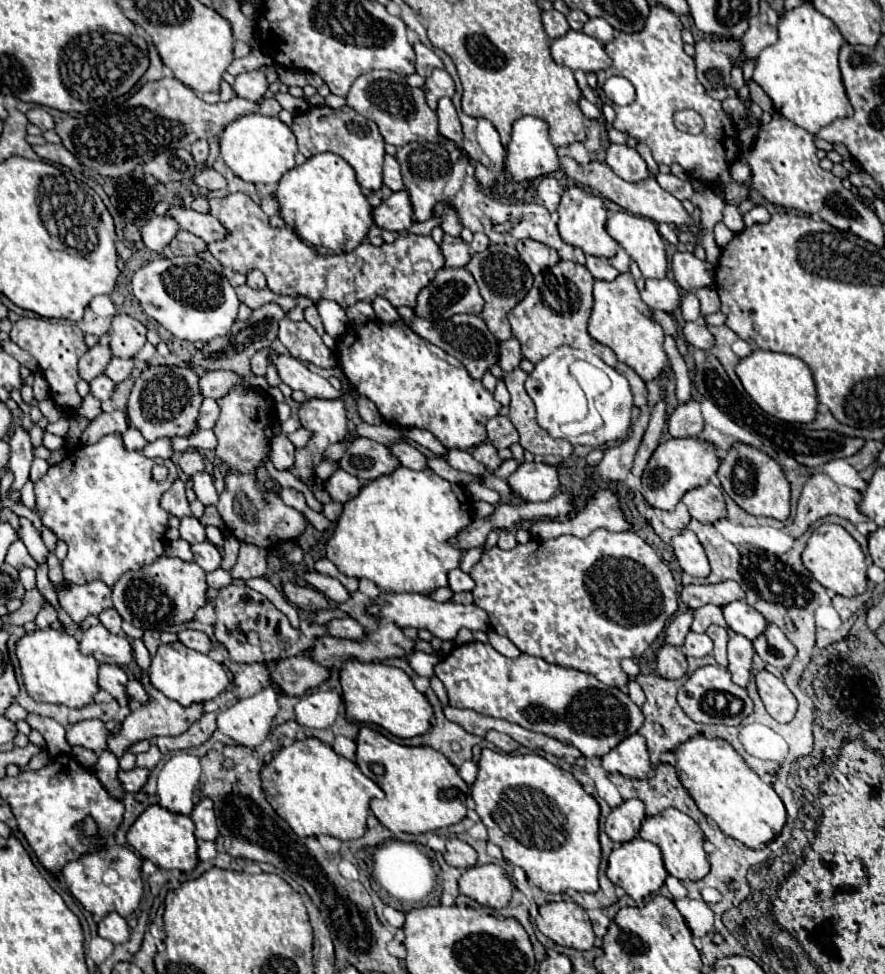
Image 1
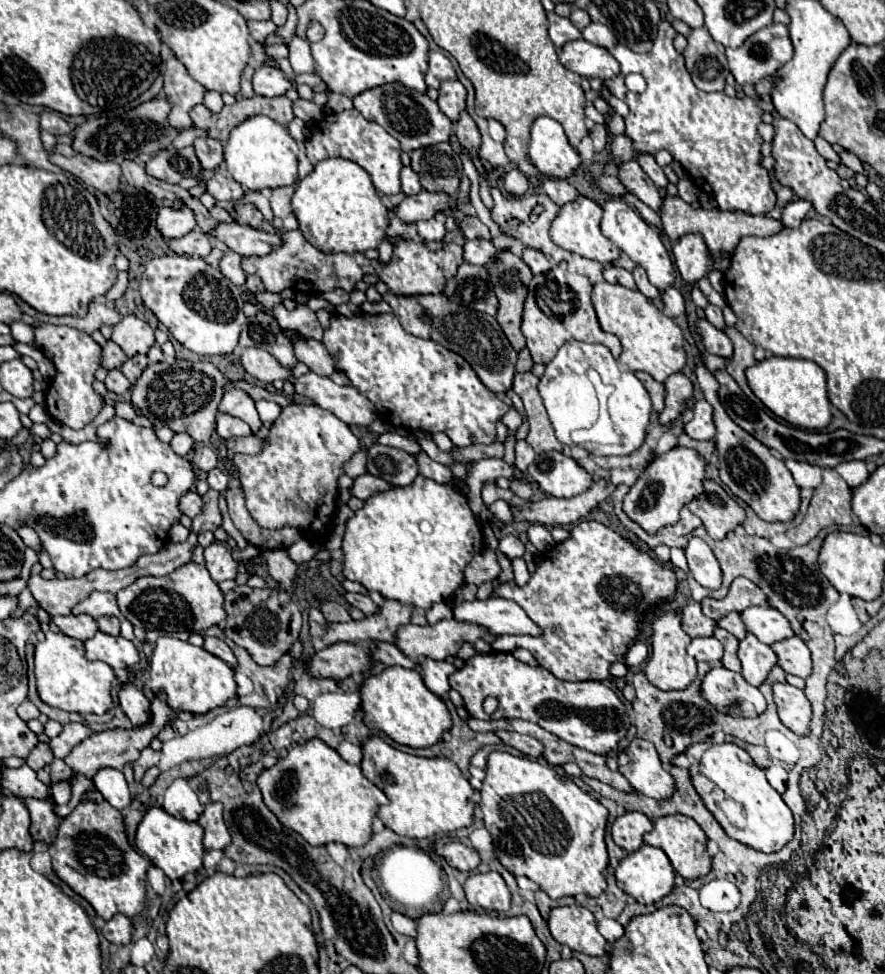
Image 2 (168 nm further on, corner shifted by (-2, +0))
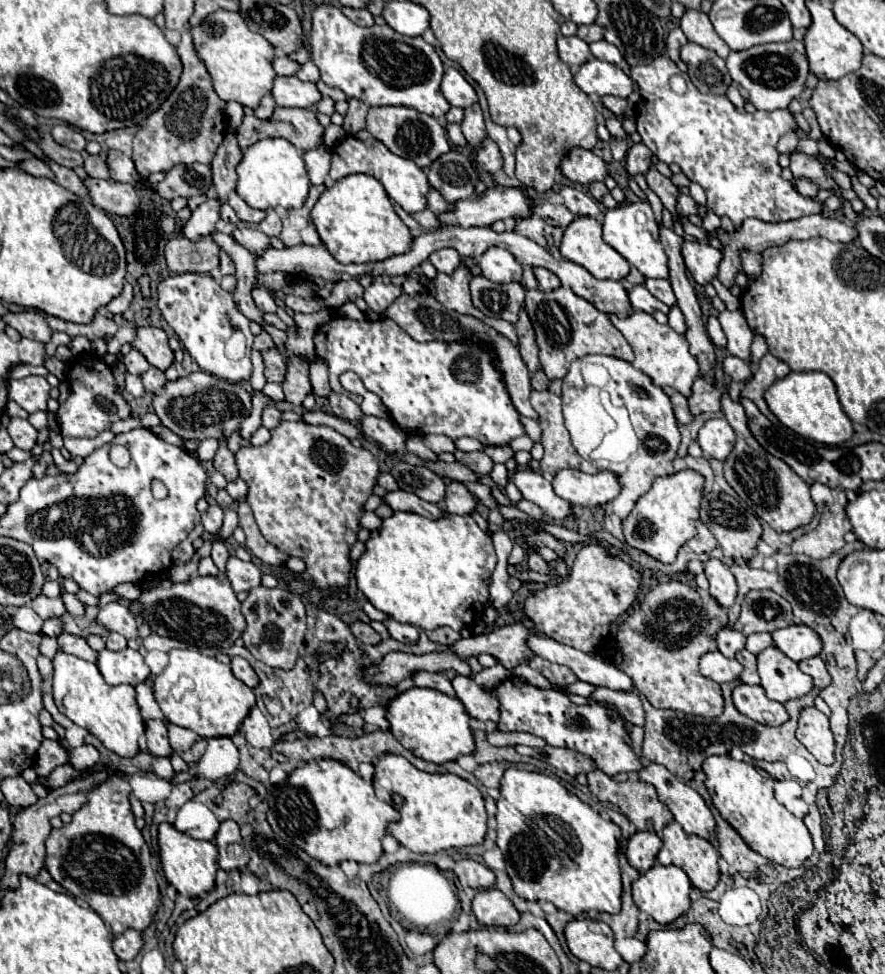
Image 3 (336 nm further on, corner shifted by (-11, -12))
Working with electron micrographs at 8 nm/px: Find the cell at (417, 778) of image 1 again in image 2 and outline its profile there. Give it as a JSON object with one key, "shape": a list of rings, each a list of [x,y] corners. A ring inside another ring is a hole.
{"shape":[[[378,736],[364,742],[362,750],[362,774],[390,800],[388,806],[378,810],[378,818],[386,828],[394,830],[398,836],[428,838],[440,832],[456,832],[472,824],[474,788],[452,760],[418,758],[392,748]]]}

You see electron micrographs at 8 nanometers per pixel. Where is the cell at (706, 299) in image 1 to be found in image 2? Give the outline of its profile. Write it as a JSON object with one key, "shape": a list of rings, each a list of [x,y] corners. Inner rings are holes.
{"shape":[[[708,304],[704,312],[706,312],[706,320],[708,320],[714,328],[718,328],[718,330],[724,330],[724,328],[726,328],[726,322],[724,322],[724,316],[722,316],[722,310],[720,310],[718,306]]]}

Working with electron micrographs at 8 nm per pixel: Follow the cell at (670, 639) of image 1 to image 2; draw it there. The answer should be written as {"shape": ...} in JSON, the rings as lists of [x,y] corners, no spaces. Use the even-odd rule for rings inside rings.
{"shape":[[[692,602],[682,608],[682,620],[684,620],[684,630],[696,638],[696,636],[712,636],[716,630],[716,622],[708,616],[702,614],[702,608],[698,602]]]}

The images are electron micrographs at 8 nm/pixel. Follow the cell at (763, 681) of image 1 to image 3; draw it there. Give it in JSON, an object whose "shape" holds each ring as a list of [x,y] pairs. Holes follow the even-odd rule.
{"shape":[[[815,706],[803,708],[795,734],[797,734],[797,740],[821,764],[831,764],[833,762],[835,740],[833,740],[831,728],[829,728],[829,718],[821,710],[817,710]]]}

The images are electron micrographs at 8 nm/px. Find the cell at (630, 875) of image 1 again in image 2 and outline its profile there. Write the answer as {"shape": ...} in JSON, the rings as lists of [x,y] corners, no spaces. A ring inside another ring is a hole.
{"shape":[[[642,844],[618,864],[616,880],[638,904],[654,904],[672,892],[674,868],[660,848]]]}

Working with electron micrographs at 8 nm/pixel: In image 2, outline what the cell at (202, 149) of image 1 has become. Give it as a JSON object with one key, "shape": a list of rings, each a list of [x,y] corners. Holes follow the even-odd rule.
{"shape":[[[198,138],[198,140],[194,140],[194,148],[196,148],[196,156],[198,156],[204,170],[214,170],[224,162],[220,140]]]}

